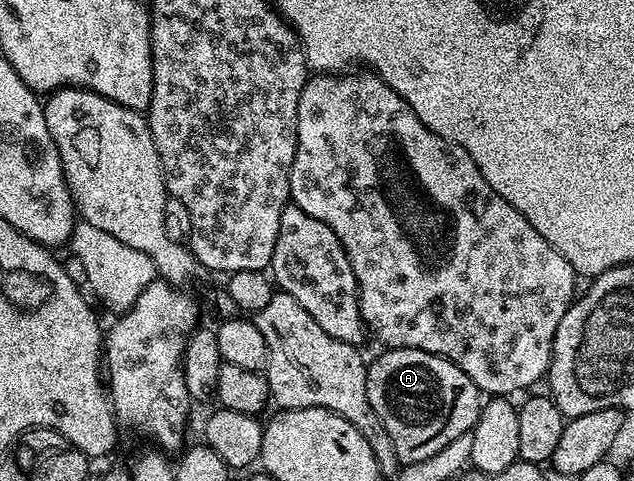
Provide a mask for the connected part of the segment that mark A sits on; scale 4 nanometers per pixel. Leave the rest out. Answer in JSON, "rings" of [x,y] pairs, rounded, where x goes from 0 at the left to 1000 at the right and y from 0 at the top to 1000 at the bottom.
{"rings":[[[656,723],[604,730],[577,763],[580,840],[599,865],[599,881],[612,890],[636,963],[675,956],[694,931],[707,931],[719,906],[746,896],[763,836],[754,800],[718,753]]]}

